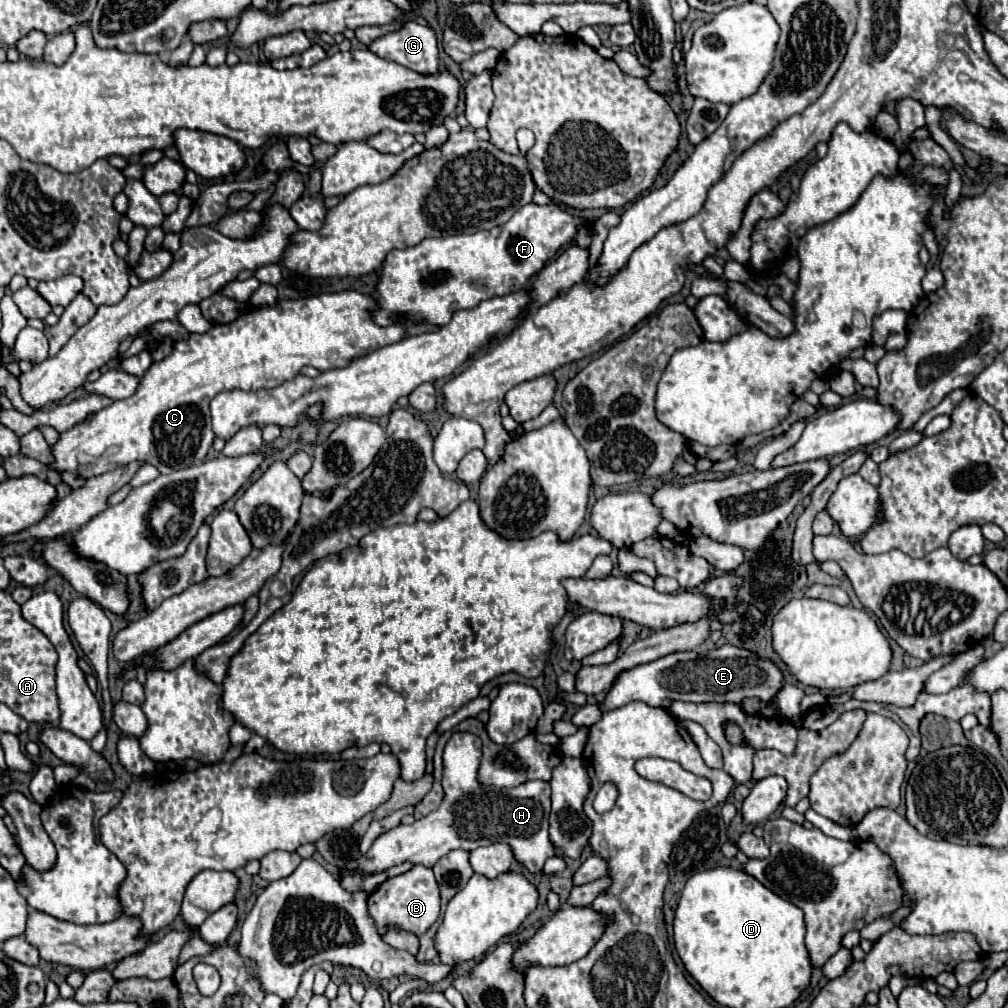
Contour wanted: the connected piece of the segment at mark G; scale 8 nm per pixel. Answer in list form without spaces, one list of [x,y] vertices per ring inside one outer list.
[[[406,20],[398,30],[376,38],[368,50],[384,60],[398,62],[420,74],[438,72],[436,34],[430,26],[416,20]]]

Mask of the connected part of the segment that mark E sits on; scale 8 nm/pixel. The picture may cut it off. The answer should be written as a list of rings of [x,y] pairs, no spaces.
[[[724,644],[718,650],[702,652],[674,652],[664,658],[658,658],[648,664],[634,666],[616,676],[616,682],[606,692],[600,702],[600,710],[616,710],[628,702],[644,702],[656,708],[670,708],[674,700],[684,702],[734,702],[740,704],[748,696],[758,696],[762,700],[772,700],[778,690],[784,686],[780,670],[770,662],[758,658],[750,650],[742,650],[730,644]]]

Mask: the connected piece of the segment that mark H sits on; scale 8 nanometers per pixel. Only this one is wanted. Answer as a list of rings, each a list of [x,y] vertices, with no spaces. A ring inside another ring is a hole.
[[[454,732],[444,746],[444,770],[442,786],[444,800],[438,810],[416,820],[410,826],[396,826],[390,832],[378,836],[368,854],[350,862],[346,870],[360,868],[364,874],[384,872],[396,864],[412,862],[432,868],[450,850],[476,850],[482,844],[506,842],[514,850],[514,858],[536,874],[544,862],[556,854],[548,838],[548,814],[550,814],[550,784],[532,780],[516,788],[486,790],[478,784],[478,760],[482,754],[482,742],[470,732]],[[464,822],[466,826],[464,826]]]

